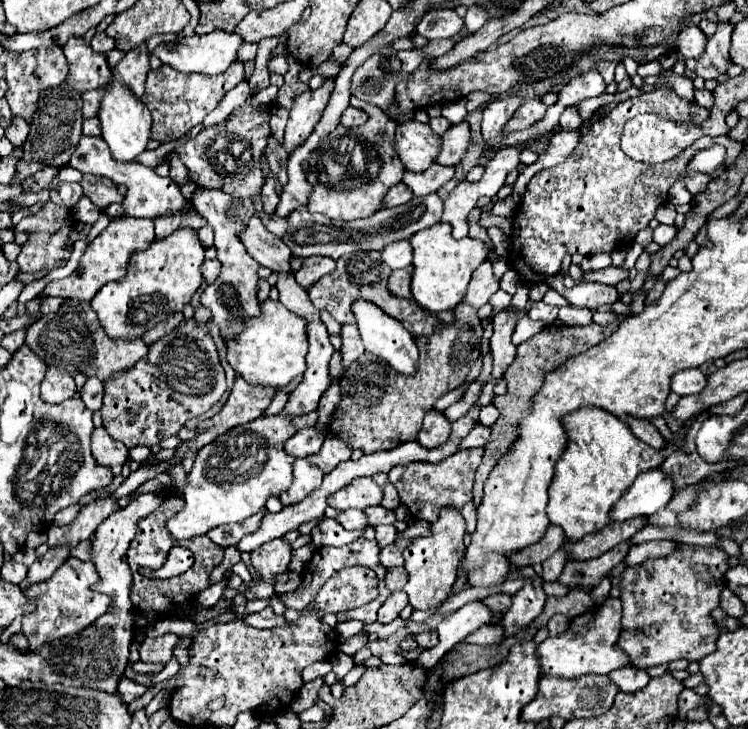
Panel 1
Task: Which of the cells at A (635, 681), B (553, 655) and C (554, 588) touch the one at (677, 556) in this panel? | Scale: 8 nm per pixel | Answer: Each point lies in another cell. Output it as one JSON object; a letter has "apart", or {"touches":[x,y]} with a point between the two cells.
{"A":{"touches":[637,667]},"B":{"touches":[621,632]},"C":"apart"}

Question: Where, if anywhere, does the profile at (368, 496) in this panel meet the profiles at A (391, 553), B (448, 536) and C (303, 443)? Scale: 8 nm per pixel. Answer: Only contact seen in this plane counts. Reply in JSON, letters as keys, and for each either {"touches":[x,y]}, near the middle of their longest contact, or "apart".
{"A":"apart","B":"apart","C":"apart"}

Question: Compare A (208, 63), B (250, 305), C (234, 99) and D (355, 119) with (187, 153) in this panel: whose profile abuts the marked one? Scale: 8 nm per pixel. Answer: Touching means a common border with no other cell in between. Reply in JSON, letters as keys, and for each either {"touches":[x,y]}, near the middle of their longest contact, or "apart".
{"A":"apart","B":{"touches":[224,190]},"C":{"touches":[228,117]},"D":"apart"}

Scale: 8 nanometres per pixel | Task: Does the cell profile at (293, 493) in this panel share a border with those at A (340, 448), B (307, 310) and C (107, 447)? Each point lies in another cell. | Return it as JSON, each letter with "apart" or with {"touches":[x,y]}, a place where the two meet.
{"A":{"touches":[315,465]},"B":{"touches":[292,478]},"C":"apart"}

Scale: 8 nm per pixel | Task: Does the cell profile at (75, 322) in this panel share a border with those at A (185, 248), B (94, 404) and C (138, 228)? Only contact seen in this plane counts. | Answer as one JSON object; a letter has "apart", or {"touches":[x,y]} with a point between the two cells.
{"A":{"touches":[105,330]},"B":{"touches":[96,377]},"C":{"touches":[77,299]}}

